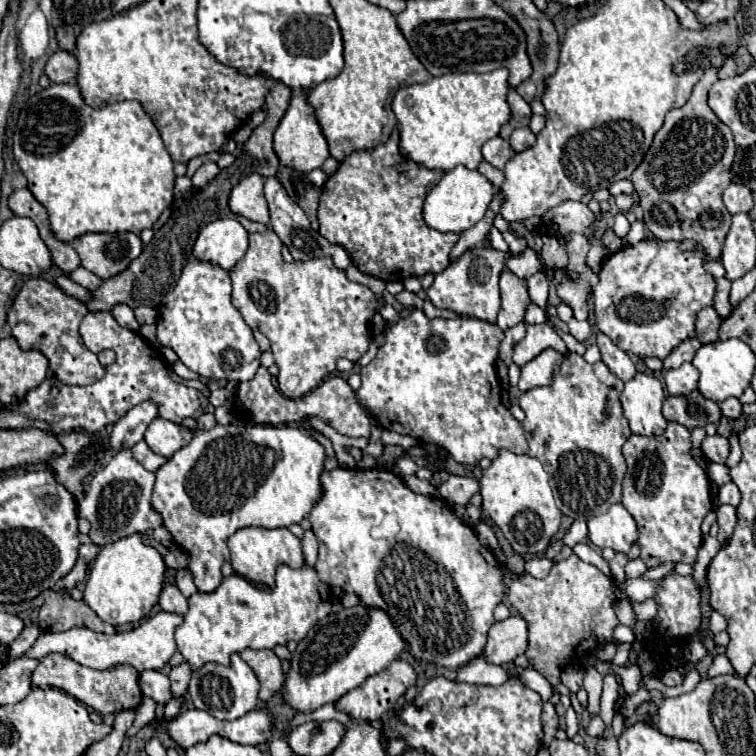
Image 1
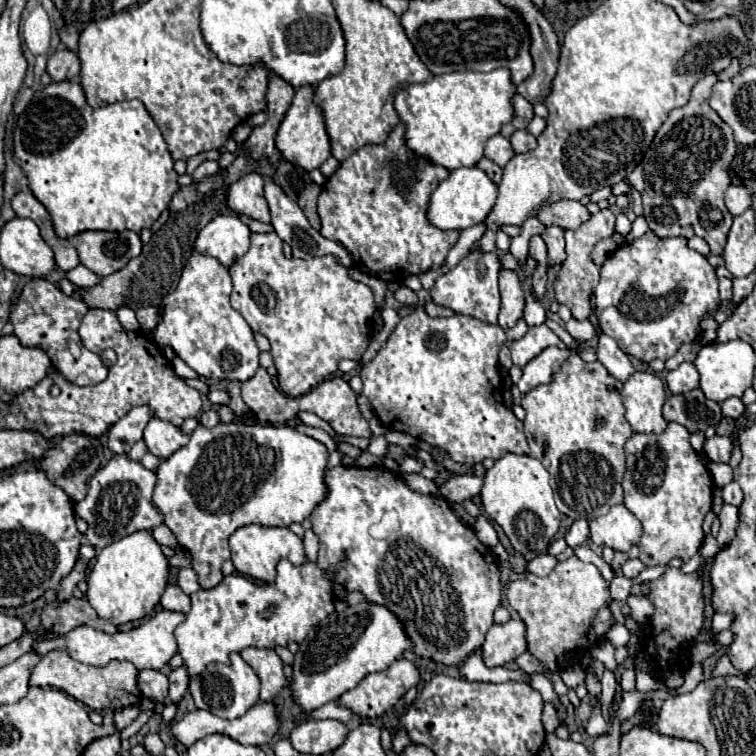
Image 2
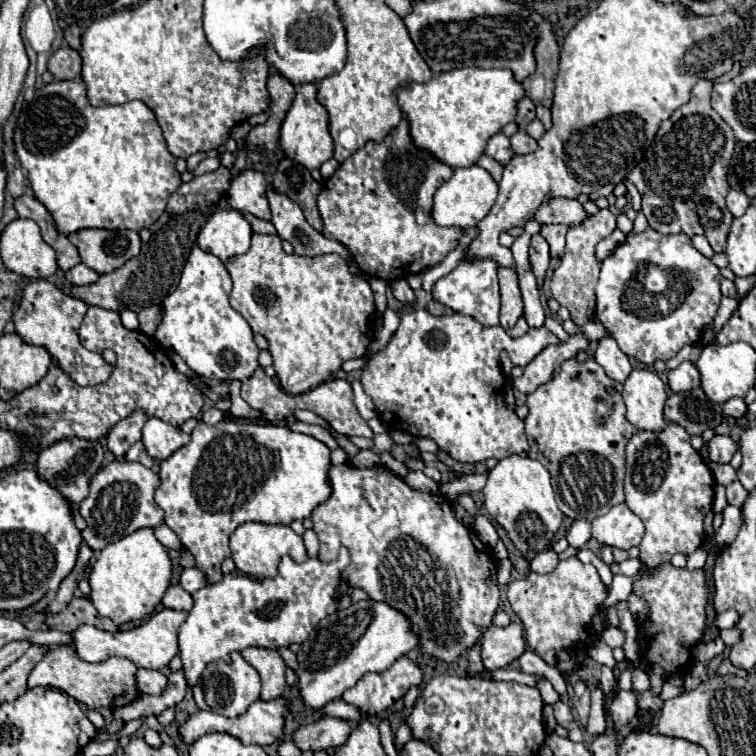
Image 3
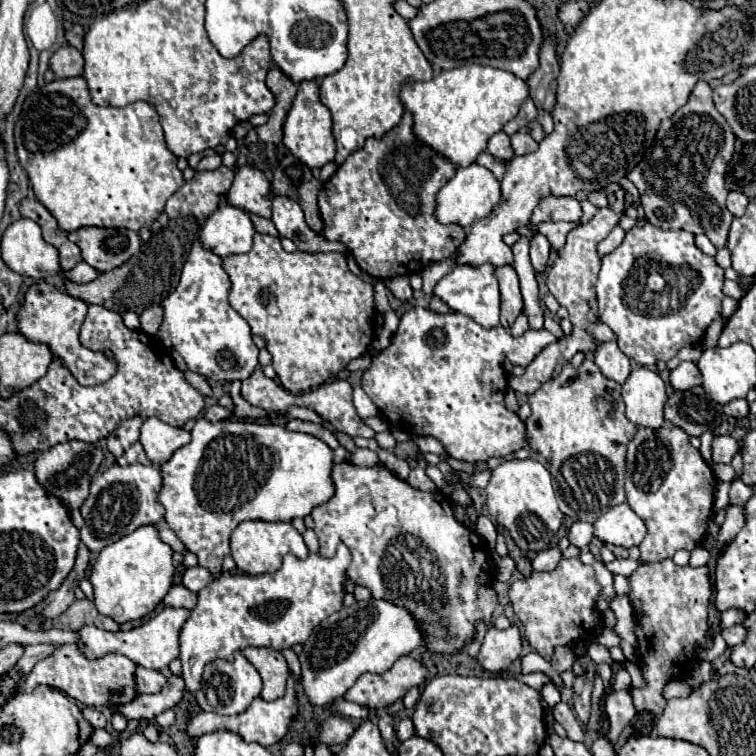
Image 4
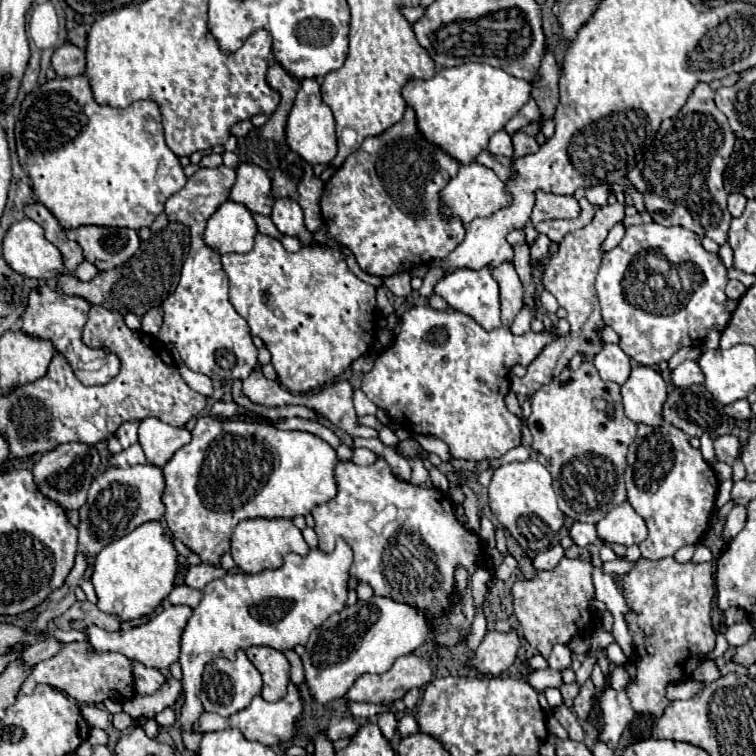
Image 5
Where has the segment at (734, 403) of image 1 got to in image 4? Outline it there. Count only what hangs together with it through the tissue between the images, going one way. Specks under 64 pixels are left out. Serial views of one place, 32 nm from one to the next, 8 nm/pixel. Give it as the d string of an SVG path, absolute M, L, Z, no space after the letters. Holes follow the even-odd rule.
M732 400L724 406L724 414L734 416L734 418L746 418L750 414L748 410L748 402L746 400Z

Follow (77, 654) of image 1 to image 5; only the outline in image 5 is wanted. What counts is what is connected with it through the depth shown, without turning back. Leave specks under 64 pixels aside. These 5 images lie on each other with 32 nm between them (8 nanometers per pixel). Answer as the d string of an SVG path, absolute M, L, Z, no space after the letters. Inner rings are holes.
M166 606L158 616L154 616L152 620L148 620L146 624L134 626L130 630L118 630L118 632L106 632L98 626L86 628L88 632L88 640L90 644L98 650L98 652L122 652L126 658L130 660L138 660L148 668L156 668L156 670L164 670L170 668L170 664L178 662L180 656L180 636L182 630L188 622L188 618L192 616L192 608L190 606Z

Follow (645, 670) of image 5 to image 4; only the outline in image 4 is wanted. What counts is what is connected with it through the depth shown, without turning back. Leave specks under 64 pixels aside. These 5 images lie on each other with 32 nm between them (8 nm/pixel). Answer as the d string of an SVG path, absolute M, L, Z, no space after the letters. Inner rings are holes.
M670 558L662 562L640 562L628 576L628 600L636 608L634 634L642 660L640 672L646 682L642 688L630 688L634 708L638 712L662 714L666 700L662 696L666 682L686 678L698 664L698 650L710 648L714 638L708 634L708 606L712 598L712 582L708 566L678 566Z

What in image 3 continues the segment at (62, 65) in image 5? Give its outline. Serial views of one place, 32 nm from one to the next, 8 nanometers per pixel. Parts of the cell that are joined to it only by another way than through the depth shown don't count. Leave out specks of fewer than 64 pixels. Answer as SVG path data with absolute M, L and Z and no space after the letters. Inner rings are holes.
M64 44L50 56L48 70L54 74L56 80L72 80L82 72L82 58L76 50Z

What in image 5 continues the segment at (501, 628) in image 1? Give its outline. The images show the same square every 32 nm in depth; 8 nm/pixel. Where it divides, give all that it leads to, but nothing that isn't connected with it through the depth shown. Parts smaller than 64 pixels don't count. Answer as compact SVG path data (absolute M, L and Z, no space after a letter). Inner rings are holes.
M496 630L486 632L482 644L474 652L474 656L466 660L466 664L476 668L484 676L500 676L512 666L518 654L518 646L520 640L514 630L510 630L508 634Z

